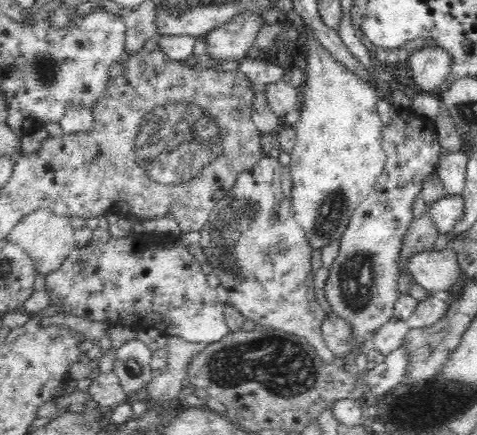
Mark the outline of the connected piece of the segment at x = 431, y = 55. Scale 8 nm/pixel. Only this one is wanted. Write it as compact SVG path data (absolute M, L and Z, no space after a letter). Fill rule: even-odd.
M441 45L417 50L408 58L407 68L413 87L436 92L453 77L455 59Z

